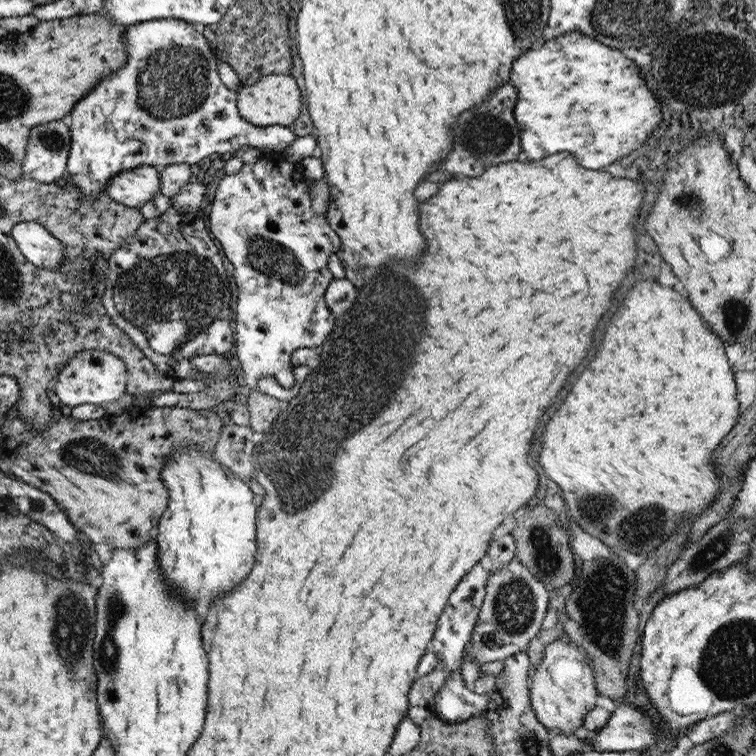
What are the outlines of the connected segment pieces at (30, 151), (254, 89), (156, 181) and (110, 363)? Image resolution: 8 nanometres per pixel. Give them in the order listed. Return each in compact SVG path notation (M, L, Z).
M61 120L32 128L22 164L23 176L42 184L63 178L70 146L70 128Z
M286 73L266 74L258 83L252 86L241 86L237 93L237 107L239 116L250 124L267 127L282 125L288 127L300 116L302 108L302 92L298 88L296 79Z
M142 165L116 174L108 183L105 192L111 200L128 207L144 205L152 196L160 194L160 176L155 166Z
M102 350L80 351L59 369L56 382L51 386L66 410L79 404L108 404L127 391L127 372L120 356Z

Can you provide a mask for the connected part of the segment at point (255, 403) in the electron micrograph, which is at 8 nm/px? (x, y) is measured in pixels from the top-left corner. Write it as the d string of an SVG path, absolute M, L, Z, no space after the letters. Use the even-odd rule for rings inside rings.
M260 390L247 392L246 403L250 412L250 427L254 432L268 431L275 417L284 409L284 402Z

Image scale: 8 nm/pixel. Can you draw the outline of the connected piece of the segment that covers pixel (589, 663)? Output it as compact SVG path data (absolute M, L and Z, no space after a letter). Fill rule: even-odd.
M558 637L545 648L544 658L536 668L530 682L530 705L536 717L548 730L560 729L562 733L574 733L583 726L584 718L596 705L598 696L593 661L580 650L571 637Z

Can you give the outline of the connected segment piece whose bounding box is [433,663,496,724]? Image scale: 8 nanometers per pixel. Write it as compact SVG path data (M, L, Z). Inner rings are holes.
M462 663L457 672L447 674L447 680L435 698L434 715L450 724L479 716L487 708L490 695L496 694L496 690L488 694L476 694L465 685L461 668Z

